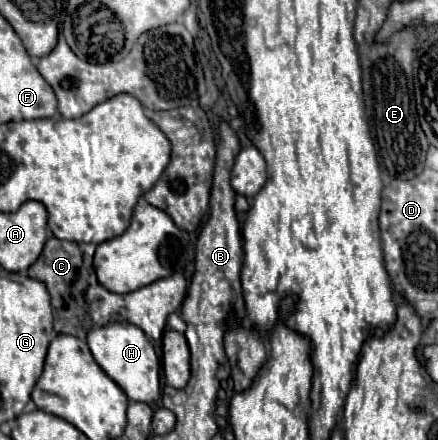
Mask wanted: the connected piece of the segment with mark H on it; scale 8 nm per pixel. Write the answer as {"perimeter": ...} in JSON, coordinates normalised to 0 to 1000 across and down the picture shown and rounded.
{"perimeter":[[[251,734],[237,743],[215,743],[201,757],[201,789],[219,825],[242,843],[251,861],[260,861],[279,880],[292,907],[347,916],[365,902],[365,820],[347,775],[320,743],[306,743],[297,734]]]}

